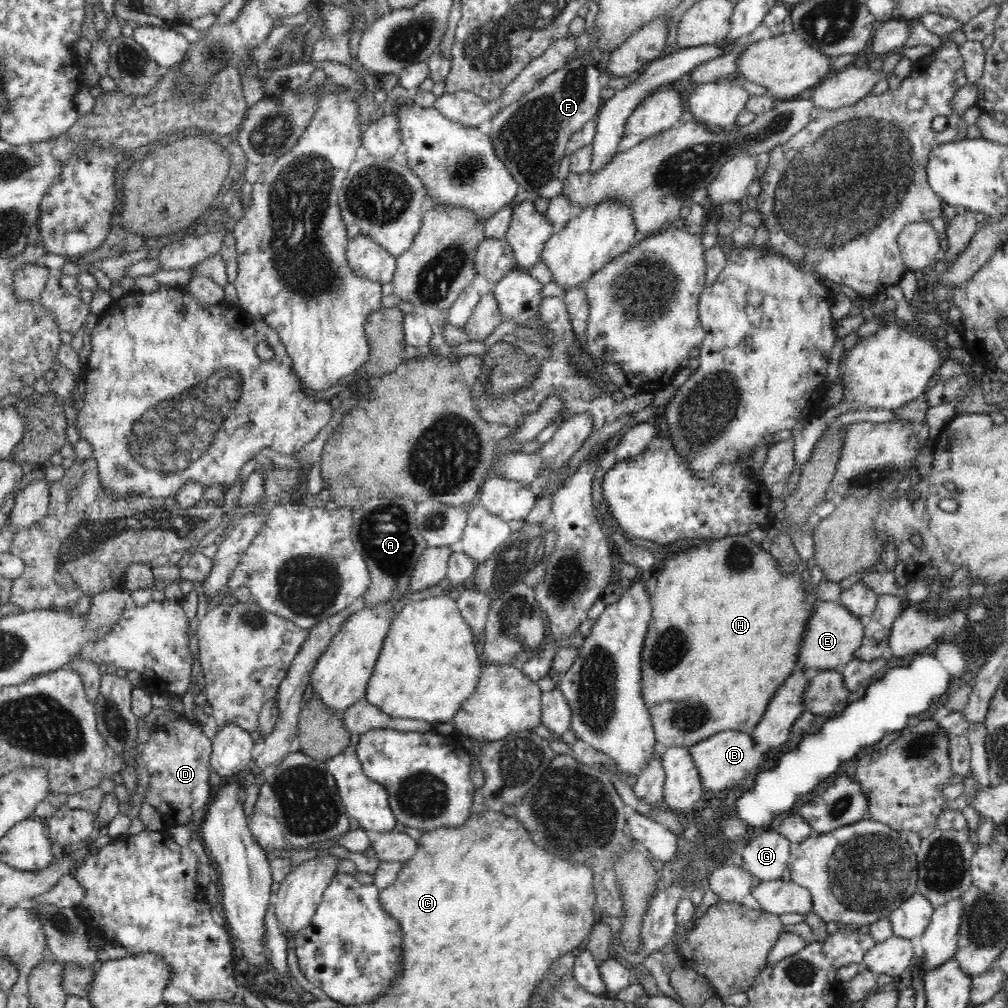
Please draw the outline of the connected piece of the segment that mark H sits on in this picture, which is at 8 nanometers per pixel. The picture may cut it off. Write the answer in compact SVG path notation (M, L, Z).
M748 534L709 539L687 550L678 550L665 560L664 568L657 577L657 586L650 596L651 621L642 652L642 685L644 685L646 707L650 709L650 715L652 715L655 739L667 747L691 747L701 740L710 738L714 733L726 729L752 733L758 726L758 722L764 718L778 688L799 668L798 654L807 634L810 618L814 614L814 604L817 602L817 600L808 602L810 589L807 586L805 572L800 574L795 571L792 574L788 572L784 574L776 556L761 547L758 535Z

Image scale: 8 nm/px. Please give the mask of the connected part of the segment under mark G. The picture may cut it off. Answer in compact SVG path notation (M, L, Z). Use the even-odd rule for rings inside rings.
M772 826L742 848L744 868L761 881L778 880L789 868L792 849L793 845Z

